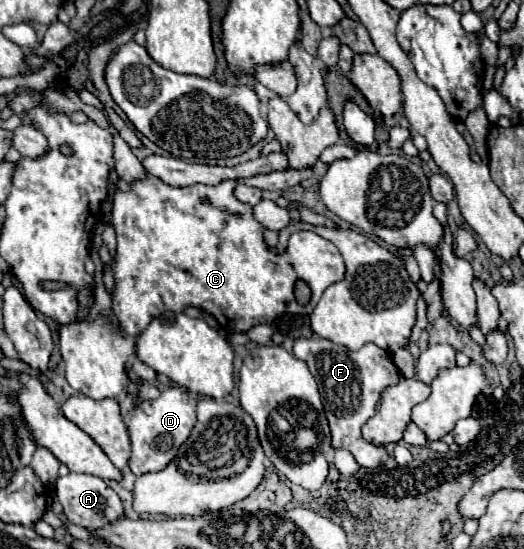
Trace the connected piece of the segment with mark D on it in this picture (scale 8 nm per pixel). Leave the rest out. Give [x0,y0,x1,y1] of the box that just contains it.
[128,384,196,476]

